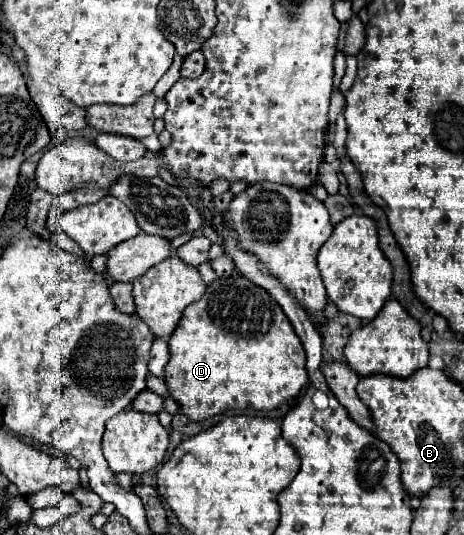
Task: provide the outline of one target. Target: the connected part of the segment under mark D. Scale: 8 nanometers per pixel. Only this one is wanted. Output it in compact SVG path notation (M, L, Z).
M242 276L216 278L206 288L206 294L184 310L184 316L180 318L168 344L172 358L166 364L166 386L170 396L180 404L180 412L194 422L226 410L274 410L286 400L296 398L308 382L304 348L284 310L264 288L244 280Z

